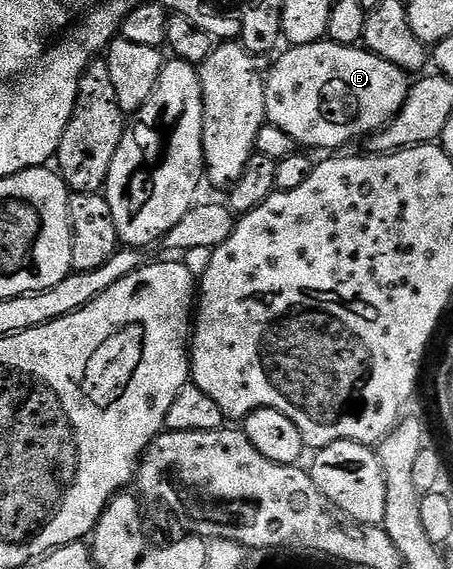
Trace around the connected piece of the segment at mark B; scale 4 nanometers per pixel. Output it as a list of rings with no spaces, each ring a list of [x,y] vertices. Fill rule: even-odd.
[[[329,40],[290,46],[277,55],[278,63],[265,75],[266,121],[283,130],[299,147],[338,152],[349,142],[369,139],[371,134],[383,130],[401,112],[412,85],[407,71],[386,62],[371,50],[358,46],[341,46]]]

